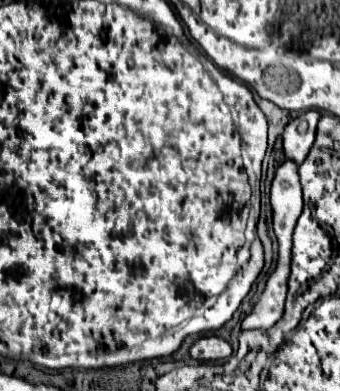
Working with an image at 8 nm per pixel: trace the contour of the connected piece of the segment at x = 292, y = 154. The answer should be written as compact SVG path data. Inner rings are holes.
M309 110L299 114L295 120L291 120L283 130L283 154L289 160L295 160L301 164L305 156L309 154L313 140L315 140L315 128L319 122L319 112Z

